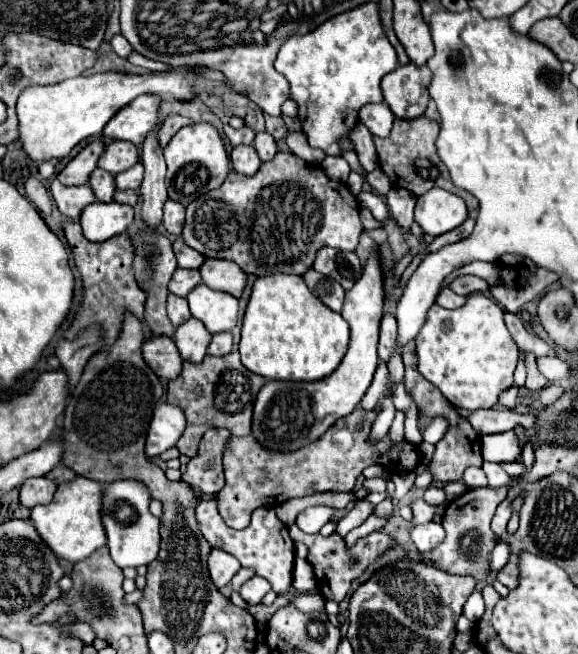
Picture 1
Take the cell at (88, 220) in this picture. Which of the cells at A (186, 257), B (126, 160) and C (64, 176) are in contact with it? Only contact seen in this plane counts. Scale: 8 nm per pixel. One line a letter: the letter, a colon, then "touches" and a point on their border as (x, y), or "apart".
A: apart
B: apart
C: apart

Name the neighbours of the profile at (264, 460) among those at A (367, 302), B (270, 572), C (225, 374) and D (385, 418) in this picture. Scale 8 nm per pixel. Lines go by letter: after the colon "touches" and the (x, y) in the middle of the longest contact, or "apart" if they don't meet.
A: touches (306, 444)
B: touches (225, 522)
C: touches (240, 435)
D: touches (371, 429)

